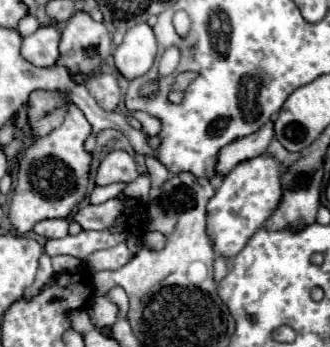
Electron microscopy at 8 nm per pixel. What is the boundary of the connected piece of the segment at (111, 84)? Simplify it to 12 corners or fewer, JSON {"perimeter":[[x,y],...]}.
{"perimeter":[[113,75],[89,77],[89,93],[107,111],[115,111],[121,89]]}

